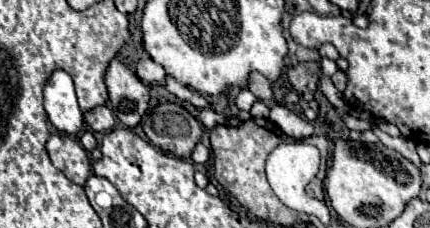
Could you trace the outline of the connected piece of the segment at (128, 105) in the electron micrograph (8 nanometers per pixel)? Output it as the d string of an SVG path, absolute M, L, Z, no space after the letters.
M121 59L111 61L105 83L109 89L109 107L117 119L129 129L137 127L149 103L147 85L143 85Z

